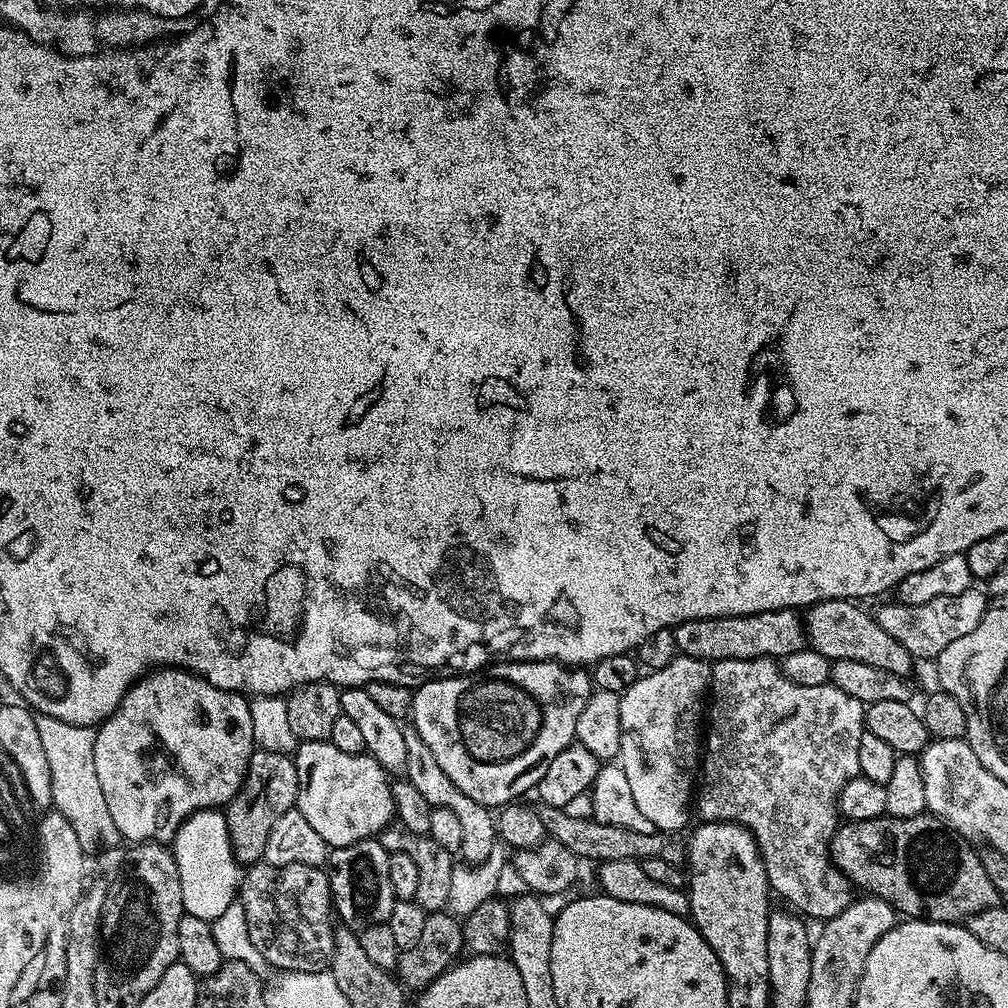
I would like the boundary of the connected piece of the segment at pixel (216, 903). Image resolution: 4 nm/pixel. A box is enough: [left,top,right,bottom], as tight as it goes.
[170,808,240,922]

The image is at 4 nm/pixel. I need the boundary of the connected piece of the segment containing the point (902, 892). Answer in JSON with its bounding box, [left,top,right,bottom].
[832,814,1002,924]

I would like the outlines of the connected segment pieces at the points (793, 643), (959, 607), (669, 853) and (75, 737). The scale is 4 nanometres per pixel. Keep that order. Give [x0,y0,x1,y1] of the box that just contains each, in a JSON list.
[[676,608,806,662],[874,586,989,661],[538,804,686,865],[36,716,118,844]]

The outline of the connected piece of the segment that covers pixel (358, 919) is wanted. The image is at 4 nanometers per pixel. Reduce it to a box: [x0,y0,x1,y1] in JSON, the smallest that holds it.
[326,839,396,934]

